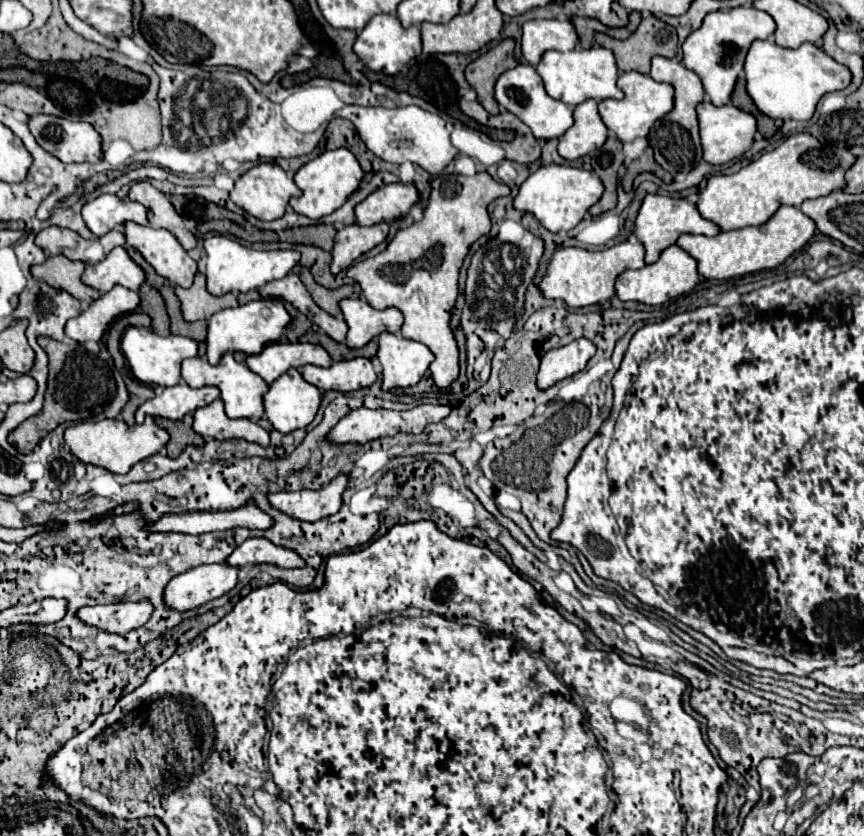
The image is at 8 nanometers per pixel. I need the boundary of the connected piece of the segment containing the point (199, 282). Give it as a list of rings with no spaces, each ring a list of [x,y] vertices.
[[[200,272],[196,274],[194,284],[190,288],[176,288],[176,296],[182,302],[182,314],[184,314],[184,320],[188,322],[210,320],[214,312],[238,306],[238,300],[234,294],[226,294],[220,298],[212,296],[206,290],[206,276]]]

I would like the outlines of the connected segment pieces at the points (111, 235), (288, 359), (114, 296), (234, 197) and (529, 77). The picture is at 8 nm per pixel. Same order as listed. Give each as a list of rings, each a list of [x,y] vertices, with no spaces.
[[[48,226],[42,232],[36,234],[36,246],[42,250],[48,250],[52,256],[62,254],[68,260],[80,260],[84,264],[98,264],[108,256],[108,252],[116,246],[126,244],[126,236],[122,228],[108,232],[102,238],[96,240],[84,240],[72,230],[58,228],[58,226]]]
[[[268,344],[260,354],[248,356],[246,366],[262,376],[268,384],[278,380],[290,368],[302,368],[306,364],[328,368],[332,358],[318,344]]]
[[[114,286],[110,292],[102,294],[94,304],[84,308],[80,316],[68,320],[66,336],[80,344],[88,340],[100,342],[108,324],[122,314],[134,312],[138,304],[140,304],[138,292],[132,292],[122,286]]]
[[[258,164],[236,180],[234,190],[230,192],[230,200],[236,206],[244,208],[248,214],[256,216],[258,220],[278,220],[284,216],[288,200],[300,194],[302,190],[294,184],[294,180],[278,164]]]
[[[518,64],[516,68],[504,72],[500,78],[498,78],[498,84],[496,84],[496,100],[500,106],[504,106],[506,110],[510,110],[512,114],[516,114],[530,130],[536,138],[540,140],[550,140],[550,138],[560,138],[572,124],[574,124],[574,118],[572,118],[572,108],[566,106],[564,102],[560,100],[554,100],[546,94],[544,90],[544,84],[542,84],[542,78],[540,74],[536,72],[534,66],[530,64]]]

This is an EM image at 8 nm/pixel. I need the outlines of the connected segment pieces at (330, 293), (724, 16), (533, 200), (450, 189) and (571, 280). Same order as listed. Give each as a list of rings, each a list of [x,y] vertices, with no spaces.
[[[298,266],[298,270],[300,270],[300,280],[308,288],[308,292],[312,294],[314,302],[320,308],[326,308],[326,312],[330,312],[334,318],[342,318],[342,310],[340,310],[340,304],[338,304],[342,298],[358,298],[358,292],[354,290],[354,286],[342,286],[342,288],[336,288],[336,290],[328,290],[324,286],[316,284],[312,274],[304,266]]]
[[[738,6],[738,8],[728,8],[728,10],[716,10],[710,12],[702,28],[692,32],[684,44],[684,66],[696,72],[704,84],[704,90],[714,106],[724,106],[730,102],[734,84],[738,74],[744,68],[744,60],[748,54],[748,48],[754,40],[768,40],[776,30],[776,22],[772,16],[768,16],[762,10],[756,10],[754,6]]]
[[[548,164],[548,166],[540,166],[520,186],[518,196],[514,198],[514,208],[532,212],[550,232],[572,230],[588,212],[588,208],[600,200],[602,192],[604,192],[604,184],[594,171]]]
[[[440,174],[432,180],[430,202],[424,218],[410,228],[402,228],[384,252],[362,260],[346,270],[356,280],[368,304],[376,310],[398,308],[404,314],[400,334],[408,340],[426,344],[436,360],[430,364],[432,378],[438,388],[448,388],[460,374],[458,344],[450,328],[452,308],[458,298],[458,274],[470,246],[490,232],[488,204],[500,196],[508,196],[510,188],[496,182],[490,174],[474,176]]]
[[[624,240],[604,250],[584,250],[584,248],[560,248],[554,252],[548,274],[540,282],[540,290],[546,298],[560,298],[572,308],[602,304],[614,296],[616,278],[628,268],[642,268],[644,262],[644,244],[640,240]]]

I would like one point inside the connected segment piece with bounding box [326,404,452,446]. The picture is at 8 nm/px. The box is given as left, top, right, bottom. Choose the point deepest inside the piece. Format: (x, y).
(360, 426)

